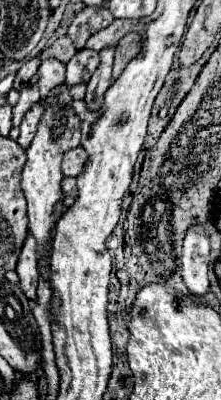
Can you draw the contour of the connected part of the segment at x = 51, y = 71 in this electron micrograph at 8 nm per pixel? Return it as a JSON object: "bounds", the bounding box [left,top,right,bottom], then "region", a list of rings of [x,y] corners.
{"bounds":[39,58,65,98],"region":[[[49,58],[39,66],[39,88],[41,88],[41,98],[47,98],[47,94],[51,94],[51,90],[57,84],[65,82],[65,64]]]}

